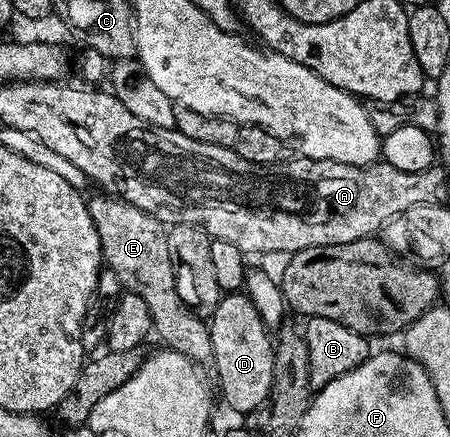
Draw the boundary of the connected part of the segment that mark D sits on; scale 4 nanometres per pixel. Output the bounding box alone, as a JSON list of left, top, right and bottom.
[210,291,274,413]

